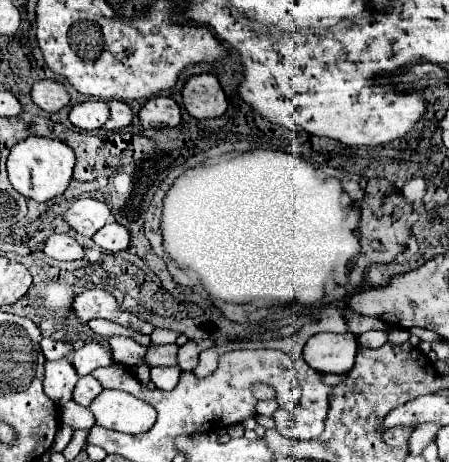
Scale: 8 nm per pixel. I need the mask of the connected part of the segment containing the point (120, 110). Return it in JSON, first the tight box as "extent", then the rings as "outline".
{"extent":[103,100,133,130],"outline":[[[111,100],[109,108],[111,108],[111,116],[103,126],[105,130],[119,130],[119,128],[125,128],[133,122],[133,110],[125,102]]]}

